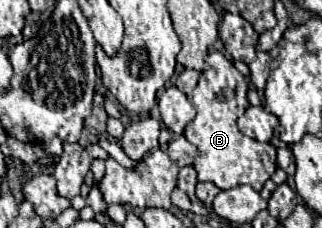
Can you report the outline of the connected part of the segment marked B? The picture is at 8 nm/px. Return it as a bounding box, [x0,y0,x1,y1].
[185,52,277,192]

